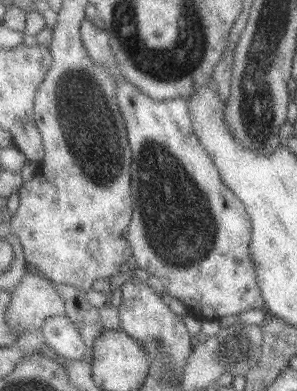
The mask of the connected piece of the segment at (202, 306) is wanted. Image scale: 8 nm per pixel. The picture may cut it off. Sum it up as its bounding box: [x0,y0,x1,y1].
[79,19,263,320]

